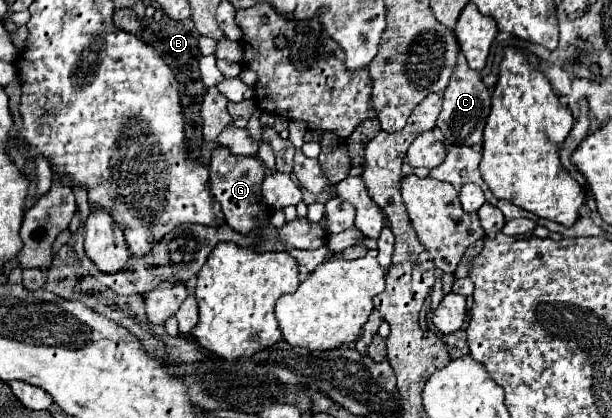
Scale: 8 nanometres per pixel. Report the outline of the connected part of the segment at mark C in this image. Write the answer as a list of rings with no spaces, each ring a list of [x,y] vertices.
[[[459,52],[453,76],[449,80],[449,86],[445,88],[443,112],[439,114],[437,128],[445,136],[447,144],[455,144],[455,146],[479,144],[483,140],[481,134],[483,134],[483,128],[485,128],[485,120],[489,118],[489,110],[491,110],[491,92],[483,84],[481,74],[477,70],[471,70],[467,66],[465,56]]]

